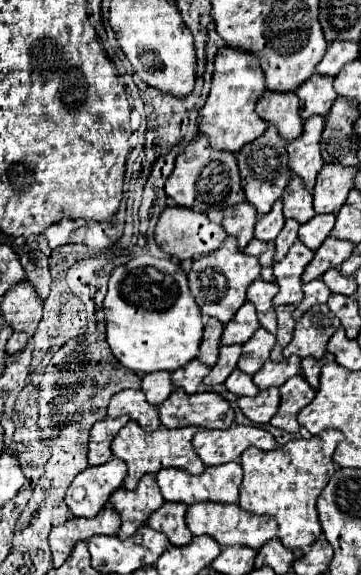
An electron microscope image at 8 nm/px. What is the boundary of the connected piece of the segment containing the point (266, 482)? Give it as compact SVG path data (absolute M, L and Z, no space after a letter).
M327 429L317 436L311 436L309 440L297 438L269 452L249 448L241 454L243 482L239 492L239 506L251 514L273 516L279 524L277 536L285 548L307 550L321 536L315 502L321 494L321 488L325 488L331 474L335 472L331 456L341 440L343 434L339 430Z

